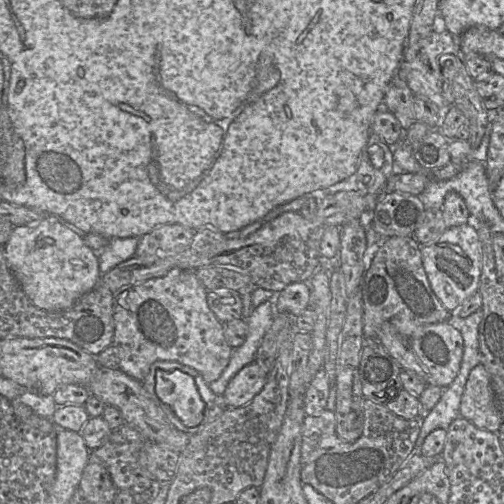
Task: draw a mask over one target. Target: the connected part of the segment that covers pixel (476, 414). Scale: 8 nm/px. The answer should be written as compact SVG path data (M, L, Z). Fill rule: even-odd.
M482 364L470 371L460 403L460 417L479 429L497 434L503 422L489 375Z

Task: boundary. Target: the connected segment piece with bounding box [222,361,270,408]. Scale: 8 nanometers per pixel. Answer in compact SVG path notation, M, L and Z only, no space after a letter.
M254 361L244 366L230 380L222 395L228 407L248 404L264 387L269 372Z

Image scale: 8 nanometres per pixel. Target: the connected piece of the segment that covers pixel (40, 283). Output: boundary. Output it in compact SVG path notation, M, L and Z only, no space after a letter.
M46 216L33 225L14 226L9 240L5 245L3 245L3 248L9 269L15 276L16 280L20 284L22 290L24 291L28 299L32 302L33 305L35 305L37 308L41 310L47 312L58 312L68 310L73 305L75 305L81 297L83 297L86 293L88 293L97 285L99 285L99 281L102 274L99 270L99 258L97 252L95 252L92 248L88 246L84 239L84 236L79 231L67 225L55 216Z

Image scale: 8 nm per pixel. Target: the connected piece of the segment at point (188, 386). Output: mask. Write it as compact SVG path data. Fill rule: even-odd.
M158 369L155 380L157 396L163 403L170 406L186 427L193 428L201 424L205 403L194 377L180 370Z

